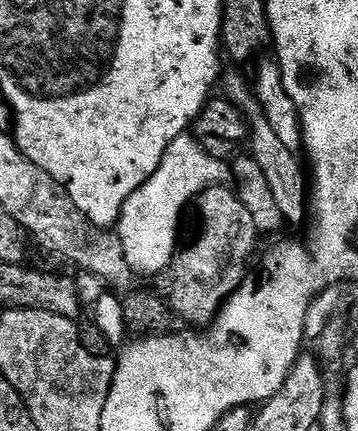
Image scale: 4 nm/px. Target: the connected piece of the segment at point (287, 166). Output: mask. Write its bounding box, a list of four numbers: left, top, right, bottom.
[223,72,311,226]

